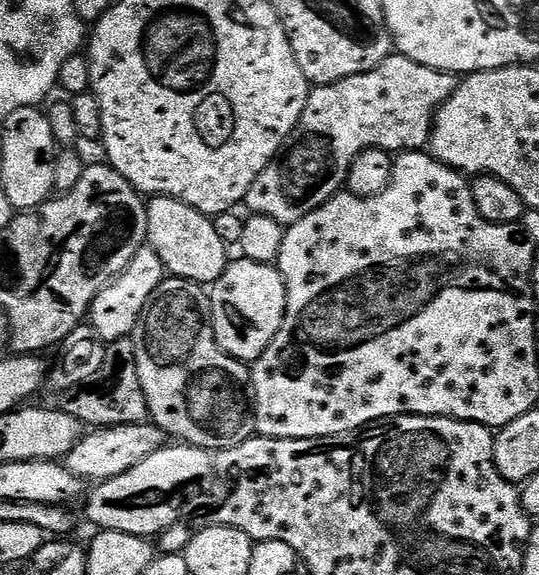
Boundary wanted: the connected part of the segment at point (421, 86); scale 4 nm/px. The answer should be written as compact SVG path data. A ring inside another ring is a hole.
M392 53L372 71L345 77L333 85L315 87L307 96L303 116L299 118L299 126L289 146L279 152L277 158L259 174L257 181L253 181L245 207L248 207L248 212L264 215L284 225L301 221L301 217L313 213L313 209L325 205L325 201L344 190L347 174L362 151L378 147L388 153L406 153L426 148L436 114L450 99L456 86L456 76L417 65L403 55Z

